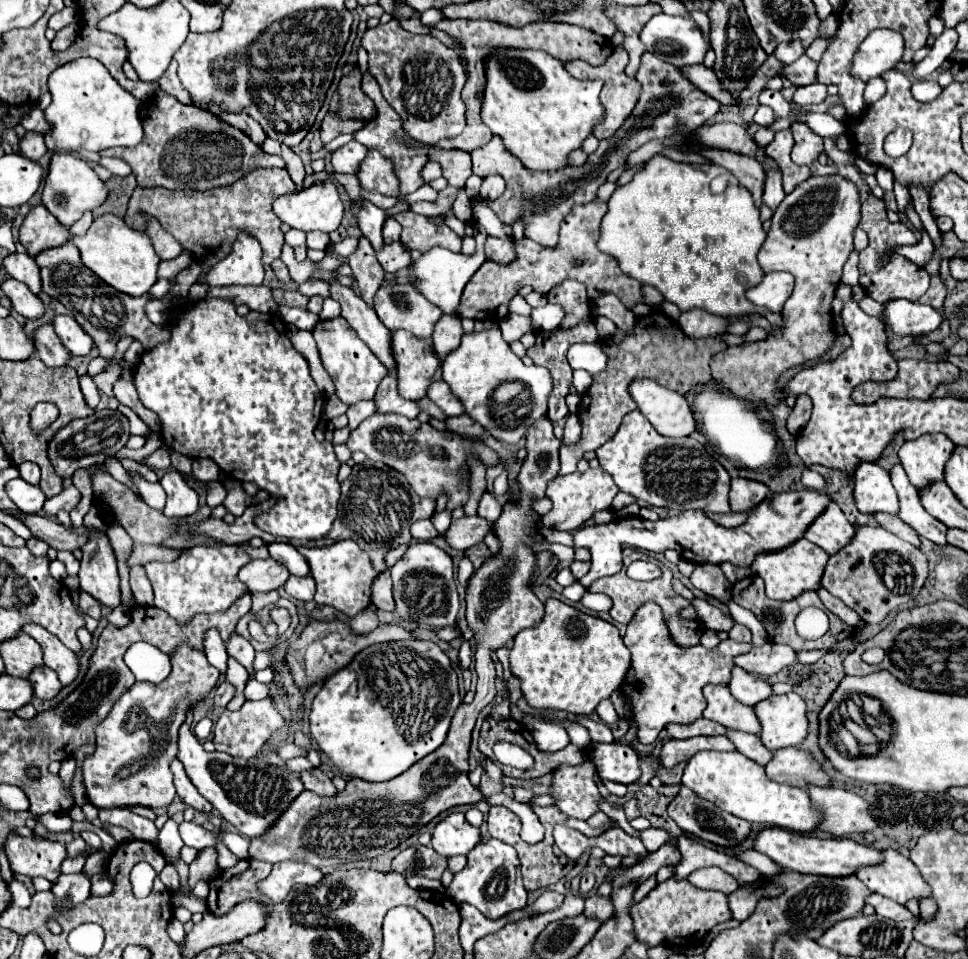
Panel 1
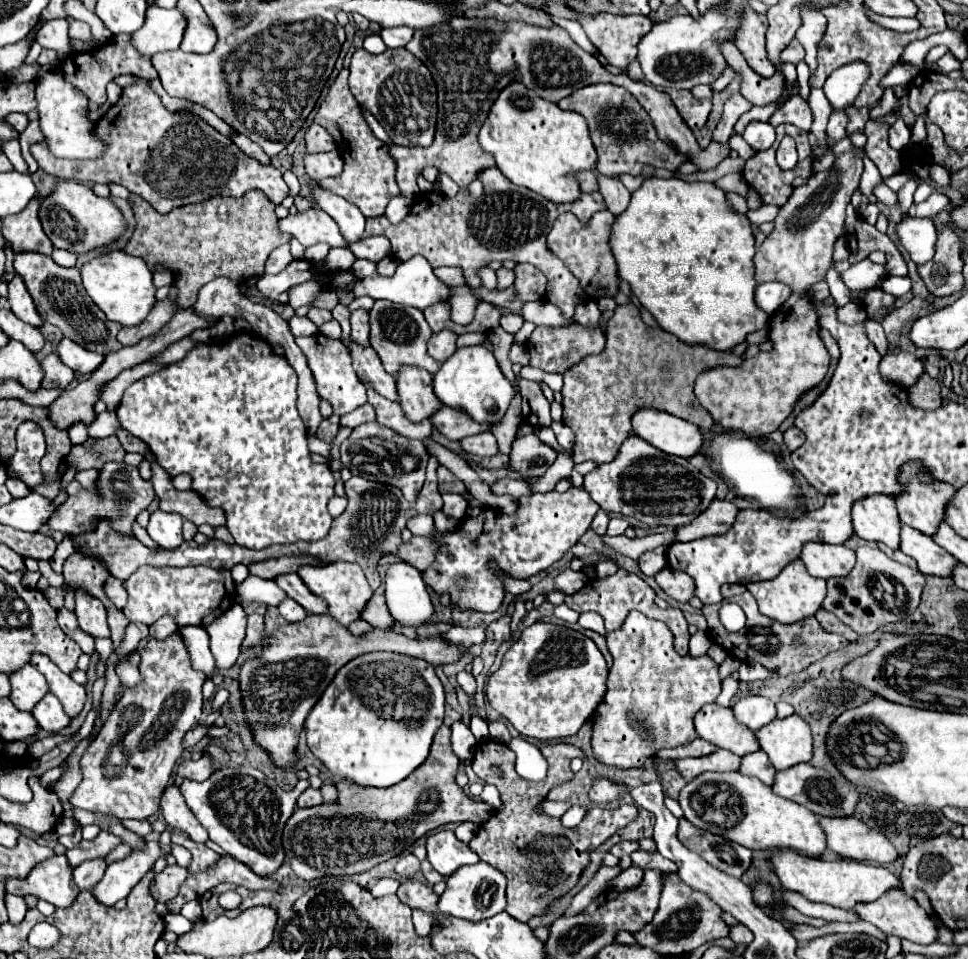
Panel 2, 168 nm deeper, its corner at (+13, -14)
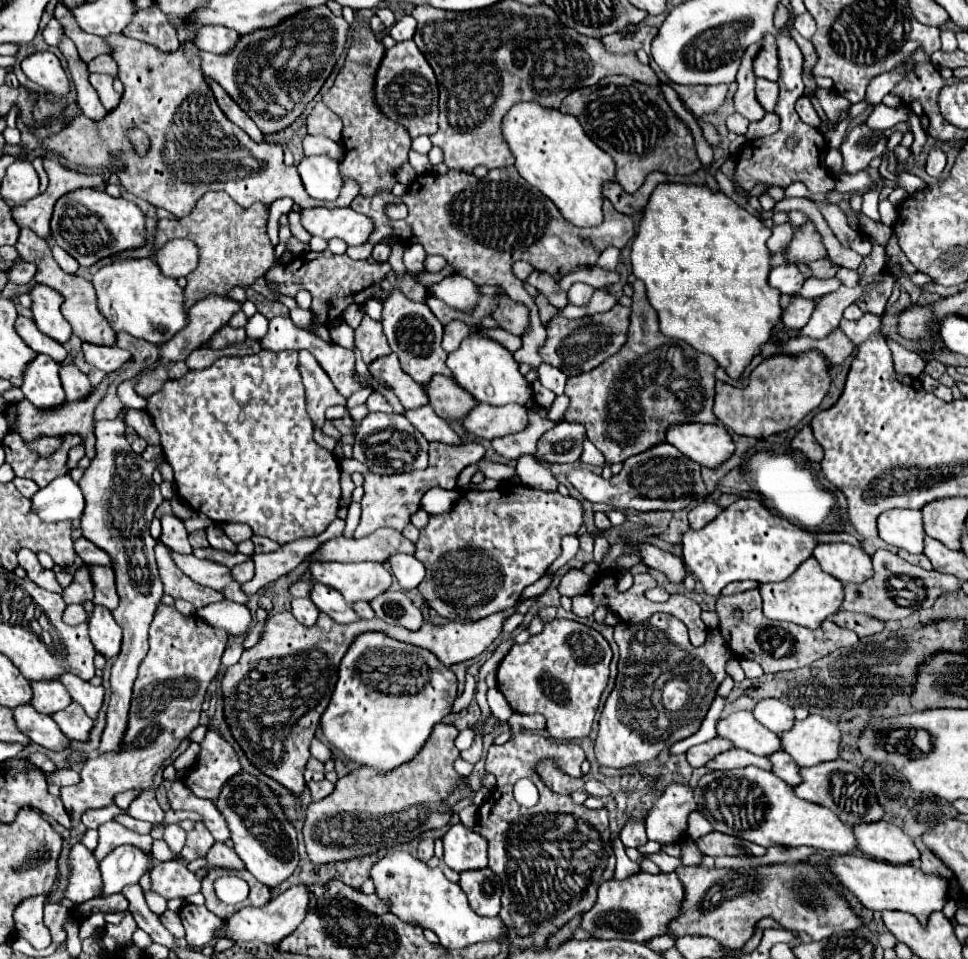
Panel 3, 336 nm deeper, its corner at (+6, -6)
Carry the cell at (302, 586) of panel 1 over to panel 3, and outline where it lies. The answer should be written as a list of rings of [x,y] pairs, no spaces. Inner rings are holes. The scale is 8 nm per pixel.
[[[294,598],[292,600],[292,614],[300,624],[314,626],[320,610],[314,606],[314,602],[310,598]]]

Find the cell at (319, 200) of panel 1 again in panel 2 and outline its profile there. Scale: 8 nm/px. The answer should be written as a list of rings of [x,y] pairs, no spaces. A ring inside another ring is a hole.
[[[309,208],[305,212],[289,214],[287,218],[277,220],[277,226],[281,232],[287,232],[293,238],[297,238],[303,246],[313,246],[321,242],[331,246],[347,244],[345,238],[341,238],[335,220],[321,208]]]

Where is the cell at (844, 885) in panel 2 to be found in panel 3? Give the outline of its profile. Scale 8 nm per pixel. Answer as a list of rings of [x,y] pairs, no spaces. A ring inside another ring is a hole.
[[[844,854],[834,856],[828,864],[832,874],[850,890],[856,894],[856,898],[870,910],[884,912],[884,910],[900,910],[906,914],[912,914],[918,918],[922,926],[926,926],[932,912],[938,912],[948,902],[950,890],[948,880],[938,874],[926,874],[914,864],[888,864],[884,860],[866,858],[862,854]]]

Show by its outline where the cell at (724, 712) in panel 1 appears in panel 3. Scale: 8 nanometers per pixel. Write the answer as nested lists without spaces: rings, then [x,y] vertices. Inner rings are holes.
[[[734,712],[716,724],[718,736],[730,740],[736,748],[754,752],[758,756],[770,756],[782,750],[780,736],[766,730],[752,712]]]

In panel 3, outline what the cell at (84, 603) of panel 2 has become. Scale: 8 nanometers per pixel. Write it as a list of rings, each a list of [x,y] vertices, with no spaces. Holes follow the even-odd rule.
[[[96,606],[88,618],[88,626],[90,626],[90,640],[96,652],[108,660],[114,660],[120,652],[122,628],[114,622],[110,610],[106,610],[104,606]]]

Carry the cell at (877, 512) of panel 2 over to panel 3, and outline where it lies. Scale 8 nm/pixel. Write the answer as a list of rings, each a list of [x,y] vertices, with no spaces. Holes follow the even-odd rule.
[[[888,510],[878,518],[878,532],[886,544],[908,550],[910,554],[924,552],[924,522],[920,510]]]

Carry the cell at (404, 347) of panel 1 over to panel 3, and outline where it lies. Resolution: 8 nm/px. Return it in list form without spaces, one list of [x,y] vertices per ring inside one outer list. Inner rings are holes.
[[[434,376],[430,384],[426,384],[426,390],[430,406],[444,420],[464,420],[472,412],[472,408],[478,406],[478,400],[448,376]]]

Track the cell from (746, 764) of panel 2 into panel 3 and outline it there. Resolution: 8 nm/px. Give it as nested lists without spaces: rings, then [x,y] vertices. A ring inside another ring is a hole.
[[[780,750],[778,754],[772,754],[772,756],[770,756],[770,762],[772,762],[772,766],[774,766],[772,772],[774,772],[778,778],[782,778],[786,784],[790,784],[790,786],[802,784],[800,766],[792,760],[790,754],[786,754],[784,750]]]

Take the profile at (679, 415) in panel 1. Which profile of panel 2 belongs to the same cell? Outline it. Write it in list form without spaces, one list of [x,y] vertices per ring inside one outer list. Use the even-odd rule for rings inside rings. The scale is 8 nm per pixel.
[[[639,408],[633,414],[631,422],[635,432],[645,442],[649,442],[665,454],[689,458],[699,454],[701,450],[703,436],[699,428],[669,412],[661,412],[655,408]]]

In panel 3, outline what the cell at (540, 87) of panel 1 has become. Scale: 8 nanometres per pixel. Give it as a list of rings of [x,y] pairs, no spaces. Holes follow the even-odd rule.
[[[520,102],[504,116],[502,134],[516,158],[516,170],[526,182],[536,186],[556,204],[566,222],[578,228],[602,224],[602,186],[614,182],[616,164],[584,134],[574,116],[560,114],[560,110],[546,110],[538,104]]]

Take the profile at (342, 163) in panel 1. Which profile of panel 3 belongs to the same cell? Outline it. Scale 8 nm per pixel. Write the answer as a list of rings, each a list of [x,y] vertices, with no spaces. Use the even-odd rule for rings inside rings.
[[[308,134],[308,136],[304,136],[302,146],[304,146],[304,154],[330,154],[336,160],[340,156],[340,144],[332,142],[330,138],[324,138],[324,136]]]

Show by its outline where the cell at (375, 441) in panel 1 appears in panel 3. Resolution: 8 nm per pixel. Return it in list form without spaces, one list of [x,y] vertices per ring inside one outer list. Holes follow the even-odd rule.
[[[370,412],[360,424],[354,442],[354,458],[370,468],[374,474],[414,472],[428,466],[428,440],[410,424],[408,418],[398,414]]]

